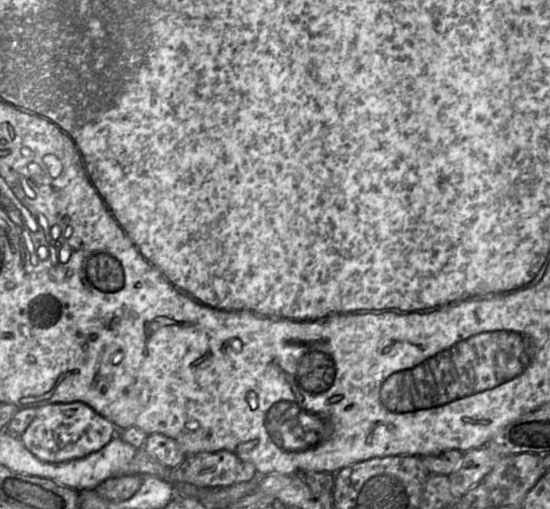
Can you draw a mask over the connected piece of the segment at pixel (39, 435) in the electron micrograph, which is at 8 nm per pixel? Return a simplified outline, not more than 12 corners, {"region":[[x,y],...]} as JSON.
{"region":[[84,402],[36,408],[20,436],[40,461],[103,448],[111,421]]}

